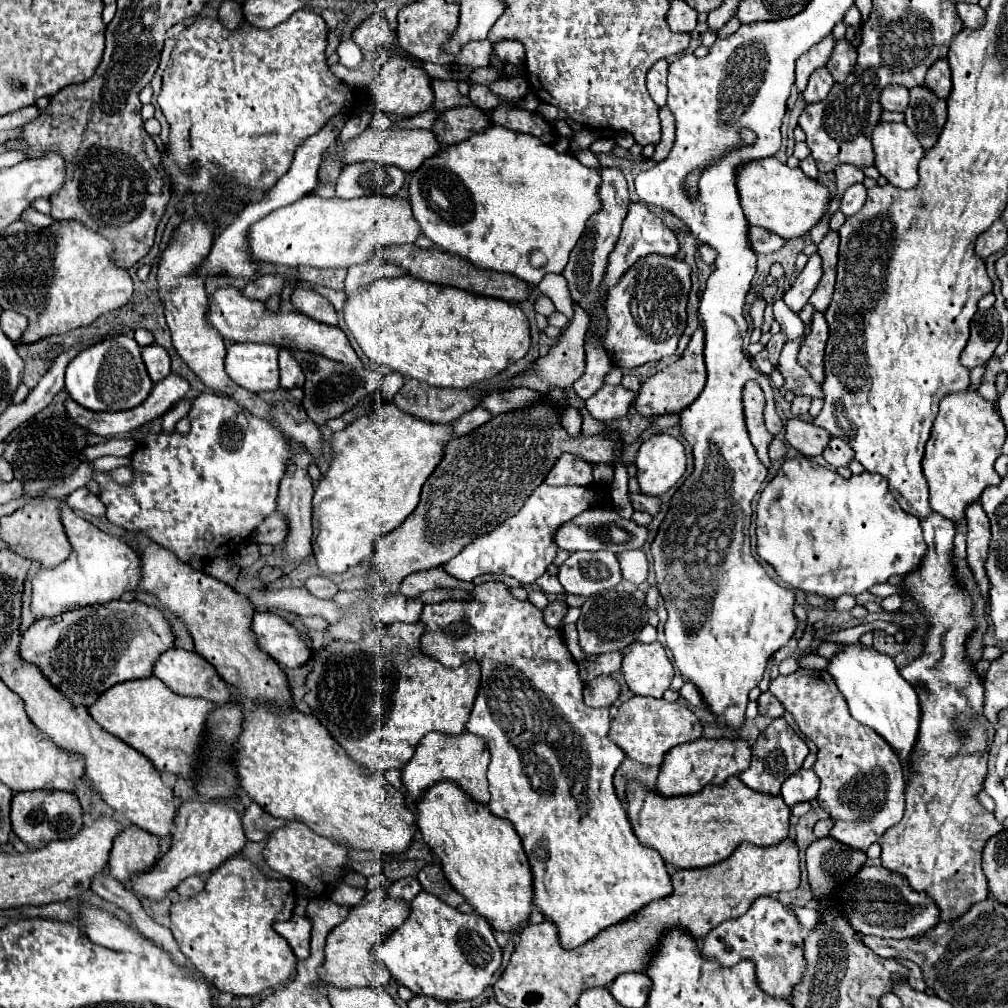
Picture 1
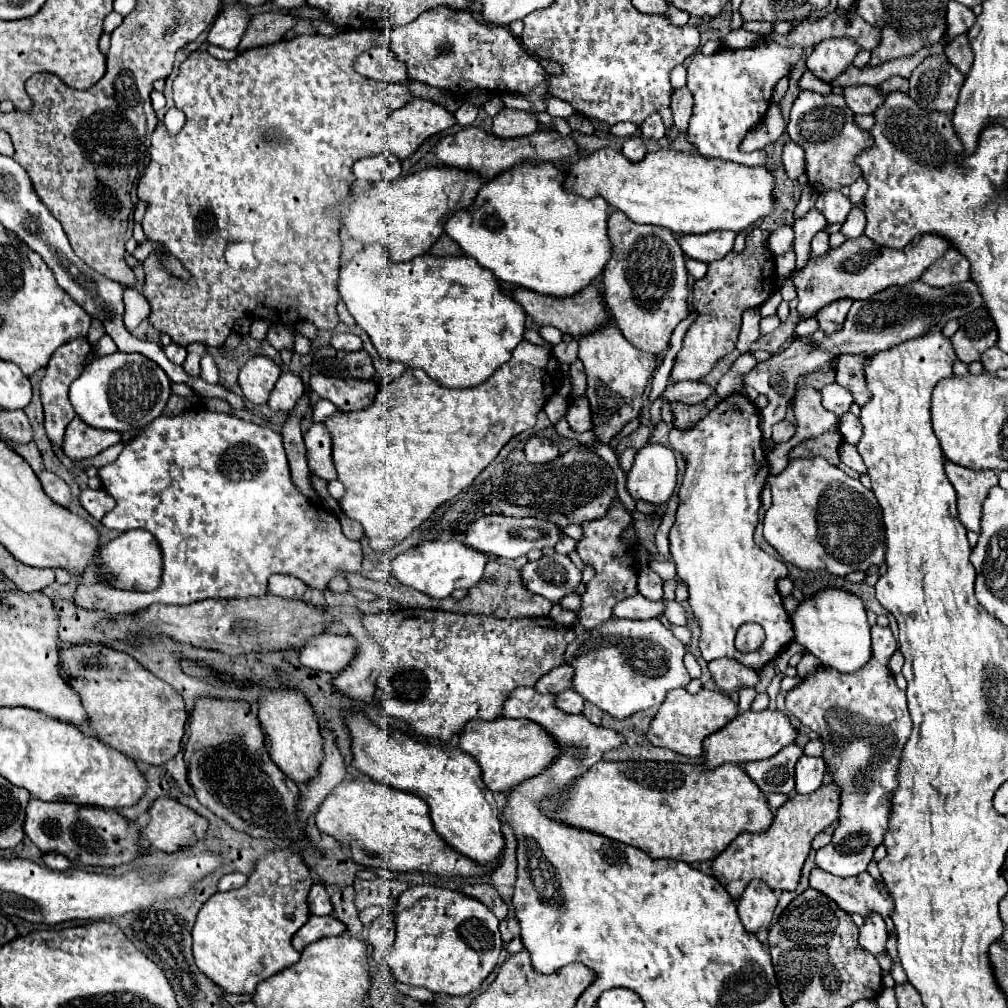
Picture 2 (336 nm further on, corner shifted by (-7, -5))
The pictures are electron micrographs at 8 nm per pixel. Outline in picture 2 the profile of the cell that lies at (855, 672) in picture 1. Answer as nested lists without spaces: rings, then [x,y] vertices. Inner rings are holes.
[[[833,588],[823,590],[813,598],[803,600],[791,620],[793,620],[795,640],[803,644],[807,652],[817,656],[823,666],[831,666],[843,674],[853,674],[869,664],[873,654],[871,634],[863,602],[855,594]]]

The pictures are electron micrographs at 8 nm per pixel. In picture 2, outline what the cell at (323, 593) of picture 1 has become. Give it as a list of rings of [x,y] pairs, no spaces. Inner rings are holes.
[[[275,574],[269,580],[269,592],[287,600],[301,600],[305,590],[307,590],[307,584],[295,576]]]

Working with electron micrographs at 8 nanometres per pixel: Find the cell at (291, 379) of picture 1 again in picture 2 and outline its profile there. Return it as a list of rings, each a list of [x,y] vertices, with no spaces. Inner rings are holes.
[[[283,372],[269,396],[269,408],[271,410],[283,410],[283,412],[291,412],[295,408],[295,404],[299,402],[299,398],[303,396],[305,386],[301,382],[299,376],[291,374],[291,372]]]

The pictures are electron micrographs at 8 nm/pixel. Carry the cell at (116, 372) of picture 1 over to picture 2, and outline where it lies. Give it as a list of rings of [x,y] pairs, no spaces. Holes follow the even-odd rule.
[[[115,352],[91,362],[69,388],[69,400],[79,418],[89,426],[125,432],[129,428],[147,426],[165,408],[171,396],[167,374],[141,354]]]

